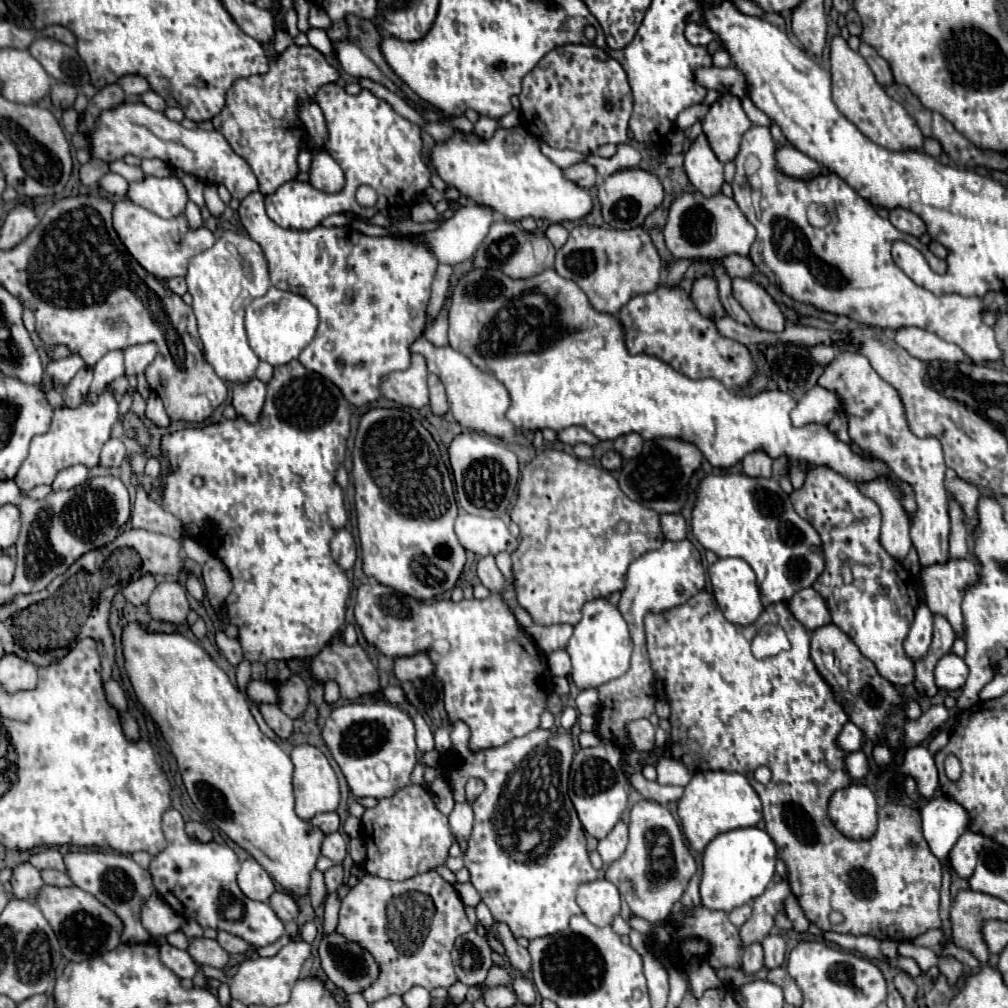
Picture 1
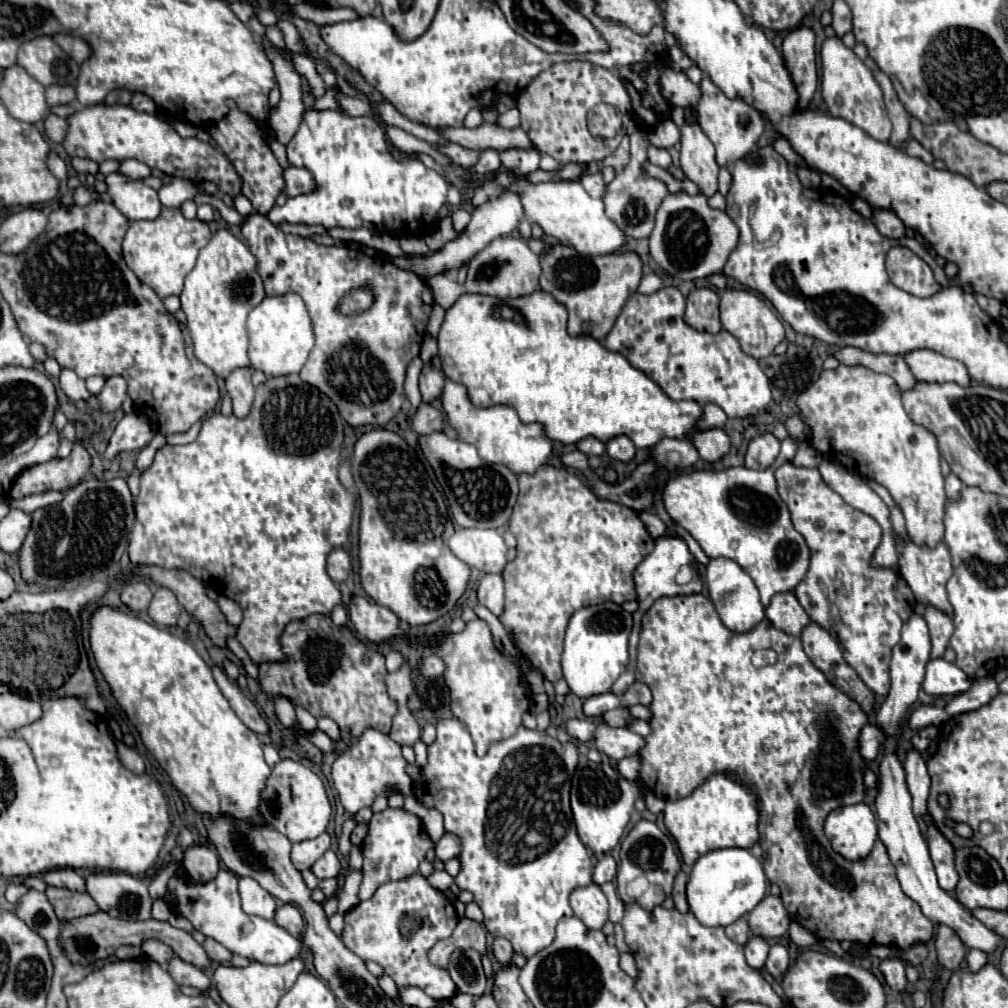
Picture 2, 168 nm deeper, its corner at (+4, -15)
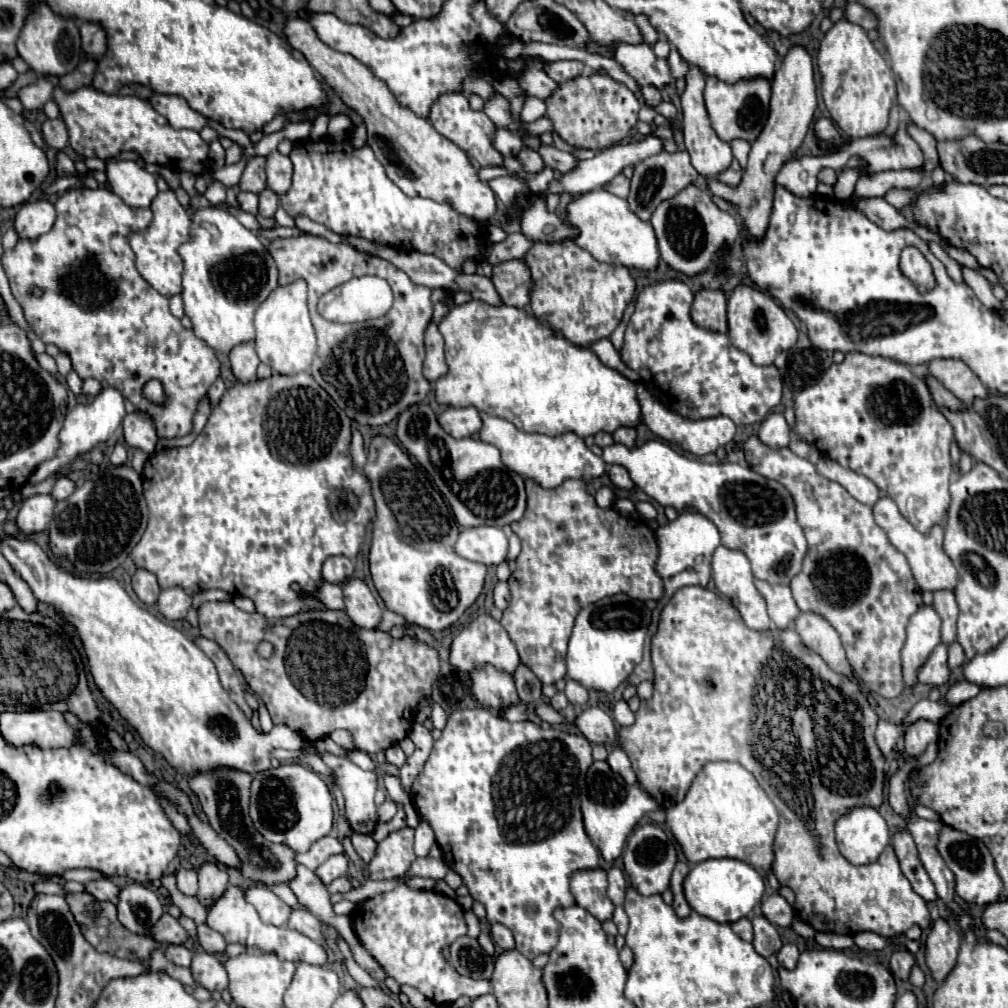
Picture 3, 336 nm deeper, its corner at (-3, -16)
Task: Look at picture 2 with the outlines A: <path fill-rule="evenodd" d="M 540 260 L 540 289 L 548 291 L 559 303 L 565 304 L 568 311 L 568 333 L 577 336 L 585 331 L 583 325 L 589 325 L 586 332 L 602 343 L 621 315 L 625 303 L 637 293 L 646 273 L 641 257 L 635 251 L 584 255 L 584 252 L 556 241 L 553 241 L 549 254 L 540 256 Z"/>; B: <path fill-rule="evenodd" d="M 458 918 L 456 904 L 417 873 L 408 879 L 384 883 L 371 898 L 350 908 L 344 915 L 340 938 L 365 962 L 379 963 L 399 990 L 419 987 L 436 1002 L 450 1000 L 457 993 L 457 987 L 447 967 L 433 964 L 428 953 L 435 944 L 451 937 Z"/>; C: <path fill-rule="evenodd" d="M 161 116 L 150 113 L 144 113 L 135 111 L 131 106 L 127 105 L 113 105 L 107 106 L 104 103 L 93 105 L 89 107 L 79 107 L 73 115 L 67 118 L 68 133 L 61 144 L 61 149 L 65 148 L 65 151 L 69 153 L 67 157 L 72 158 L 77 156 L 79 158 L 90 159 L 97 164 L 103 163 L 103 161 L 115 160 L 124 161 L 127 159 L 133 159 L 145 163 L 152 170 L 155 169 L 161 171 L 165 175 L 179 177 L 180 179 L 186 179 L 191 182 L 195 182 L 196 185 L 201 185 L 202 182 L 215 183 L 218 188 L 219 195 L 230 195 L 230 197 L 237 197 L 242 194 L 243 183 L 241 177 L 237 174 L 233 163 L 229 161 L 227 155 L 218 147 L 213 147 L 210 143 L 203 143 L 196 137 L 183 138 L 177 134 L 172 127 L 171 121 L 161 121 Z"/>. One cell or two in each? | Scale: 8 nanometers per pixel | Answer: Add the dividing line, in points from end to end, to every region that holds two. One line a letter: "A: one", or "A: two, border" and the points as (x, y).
A: one
B: one
C: one

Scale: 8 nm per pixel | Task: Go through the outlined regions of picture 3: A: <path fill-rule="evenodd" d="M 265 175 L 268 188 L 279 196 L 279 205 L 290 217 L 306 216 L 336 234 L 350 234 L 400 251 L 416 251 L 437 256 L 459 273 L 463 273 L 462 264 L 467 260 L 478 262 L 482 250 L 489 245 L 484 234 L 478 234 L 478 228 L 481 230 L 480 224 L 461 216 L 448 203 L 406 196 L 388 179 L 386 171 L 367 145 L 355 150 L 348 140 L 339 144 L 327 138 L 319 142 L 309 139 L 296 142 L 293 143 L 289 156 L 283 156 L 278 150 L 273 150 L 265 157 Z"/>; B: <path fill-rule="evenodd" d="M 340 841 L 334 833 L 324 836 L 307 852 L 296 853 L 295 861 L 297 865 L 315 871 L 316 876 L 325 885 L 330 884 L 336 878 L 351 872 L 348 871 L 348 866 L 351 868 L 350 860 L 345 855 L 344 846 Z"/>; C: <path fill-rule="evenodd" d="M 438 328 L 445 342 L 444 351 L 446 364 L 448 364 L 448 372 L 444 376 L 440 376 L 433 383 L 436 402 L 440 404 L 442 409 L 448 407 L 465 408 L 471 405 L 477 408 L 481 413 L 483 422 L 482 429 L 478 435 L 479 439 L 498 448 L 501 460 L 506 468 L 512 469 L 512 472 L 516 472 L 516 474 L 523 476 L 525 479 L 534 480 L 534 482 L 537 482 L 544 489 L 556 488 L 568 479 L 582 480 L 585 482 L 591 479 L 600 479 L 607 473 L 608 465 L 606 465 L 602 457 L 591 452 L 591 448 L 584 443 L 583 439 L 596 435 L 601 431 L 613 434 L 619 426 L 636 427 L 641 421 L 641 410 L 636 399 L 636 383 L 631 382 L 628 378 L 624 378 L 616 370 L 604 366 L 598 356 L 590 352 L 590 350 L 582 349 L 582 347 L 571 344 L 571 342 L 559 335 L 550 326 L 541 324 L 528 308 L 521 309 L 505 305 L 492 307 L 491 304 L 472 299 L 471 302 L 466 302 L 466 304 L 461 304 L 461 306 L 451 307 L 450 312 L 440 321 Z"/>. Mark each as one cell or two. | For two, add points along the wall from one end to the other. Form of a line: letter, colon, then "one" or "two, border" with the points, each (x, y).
A: two, border (289, 156), (292, 167), (291, 182), (287, 190), (279, 196)
B: two, border (344, 854), (330, 855), (315, 871)
C: two, border (481, 413), (503, 417), (522, 431), (553, 436), (571, 431), (582, 439)

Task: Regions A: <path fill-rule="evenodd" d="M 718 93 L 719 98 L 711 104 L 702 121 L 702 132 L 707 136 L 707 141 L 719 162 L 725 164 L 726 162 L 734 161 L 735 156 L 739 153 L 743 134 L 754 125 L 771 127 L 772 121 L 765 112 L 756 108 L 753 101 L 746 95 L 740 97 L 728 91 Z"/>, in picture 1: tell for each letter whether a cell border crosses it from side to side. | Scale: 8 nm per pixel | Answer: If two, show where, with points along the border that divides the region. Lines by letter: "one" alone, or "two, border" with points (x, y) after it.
A: two, border (742, 97), (742, 108), (753, 125)

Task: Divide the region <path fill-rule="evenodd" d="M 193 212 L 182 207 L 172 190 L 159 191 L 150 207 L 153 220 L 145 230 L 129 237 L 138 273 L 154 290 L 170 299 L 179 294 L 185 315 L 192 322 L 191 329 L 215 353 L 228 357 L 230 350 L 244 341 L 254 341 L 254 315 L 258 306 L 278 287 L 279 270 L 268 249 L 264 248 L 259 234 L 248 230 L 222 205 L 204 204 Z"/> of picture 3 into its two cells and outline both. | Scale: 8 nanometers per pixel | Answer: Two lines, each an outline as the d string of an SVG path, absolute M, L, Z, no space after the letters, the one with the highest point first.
M172 190L159 191L150 207L153 220L145 230L132 233L129 237L138 273L154 290L170 299L182 293L183 262L177 252L182 243L189 239L190 210L182 207Z
M204 204L189 215L189 239L177 248L183 262L182 293L185 315L192 322L191 329L215 353L228 357L230 350L244 341L254 341L254 315L258 306L278 287L279 270L268 249L264 248L259 234L248 230L222 205Z

